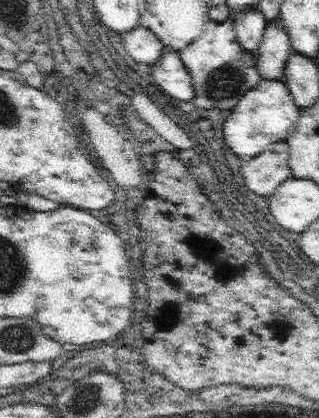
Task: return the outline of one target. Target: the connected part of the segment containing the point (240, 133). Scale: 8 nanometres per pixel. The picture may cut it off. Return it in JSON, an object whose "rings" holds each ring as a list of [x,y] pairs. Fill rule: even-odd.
{"rings":[[[263,79],[260,81],[239,99],[239,102],[228,112],[227,120],[223,124],[223,134],[227,144],[241,160],[251,160],[269,145],[286,141],[299,120],[300,108],[294,103],[284,82]]]}

